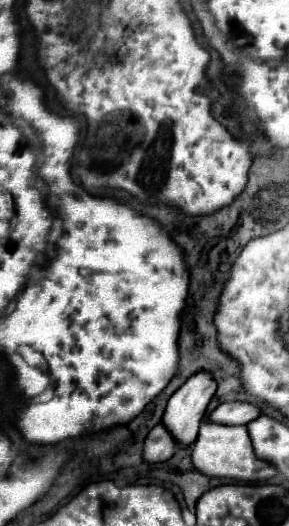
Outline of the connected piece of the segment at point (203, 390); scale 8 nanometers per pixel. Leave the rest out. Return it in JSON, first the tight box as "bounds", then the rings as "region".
{"bounds":[162,373,216,447],"region":[[[198,373],[168,399],[162,425],[166,425],[180,447],[188,447],[196,441],[200,421],[214,391],[216,383],[212,377],[208,377],[208,373]]]}

